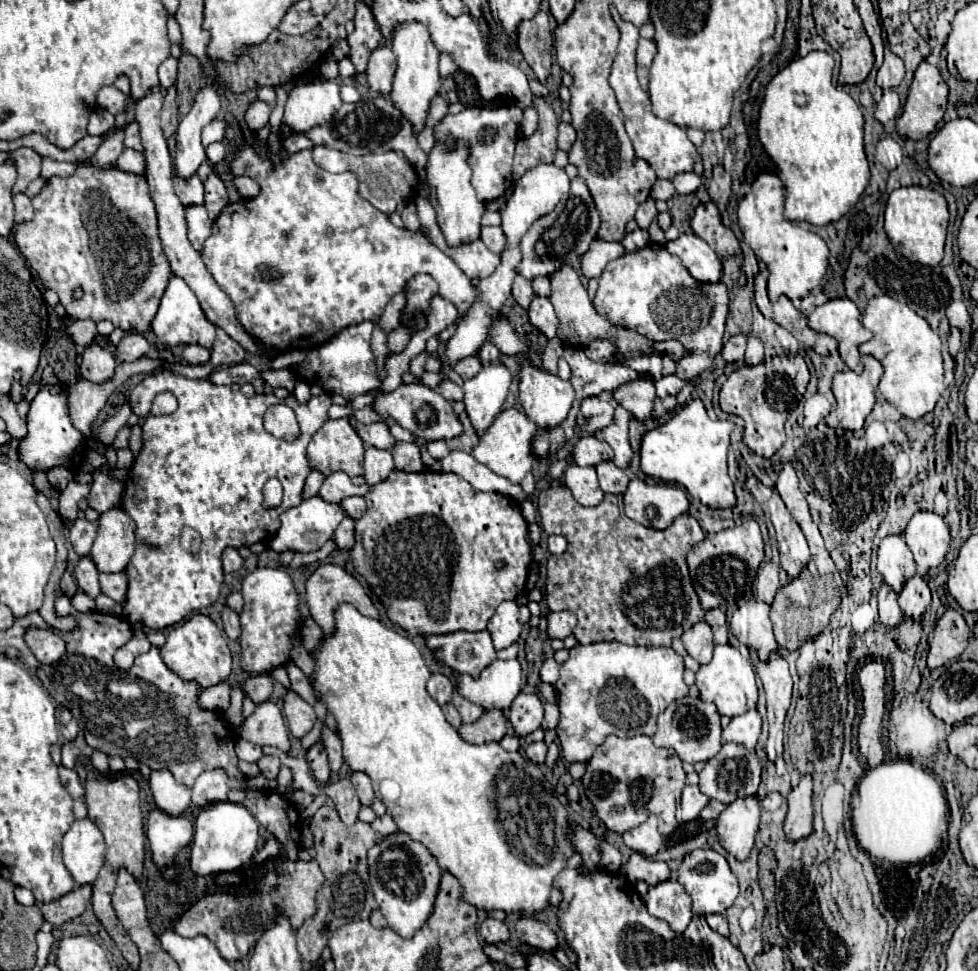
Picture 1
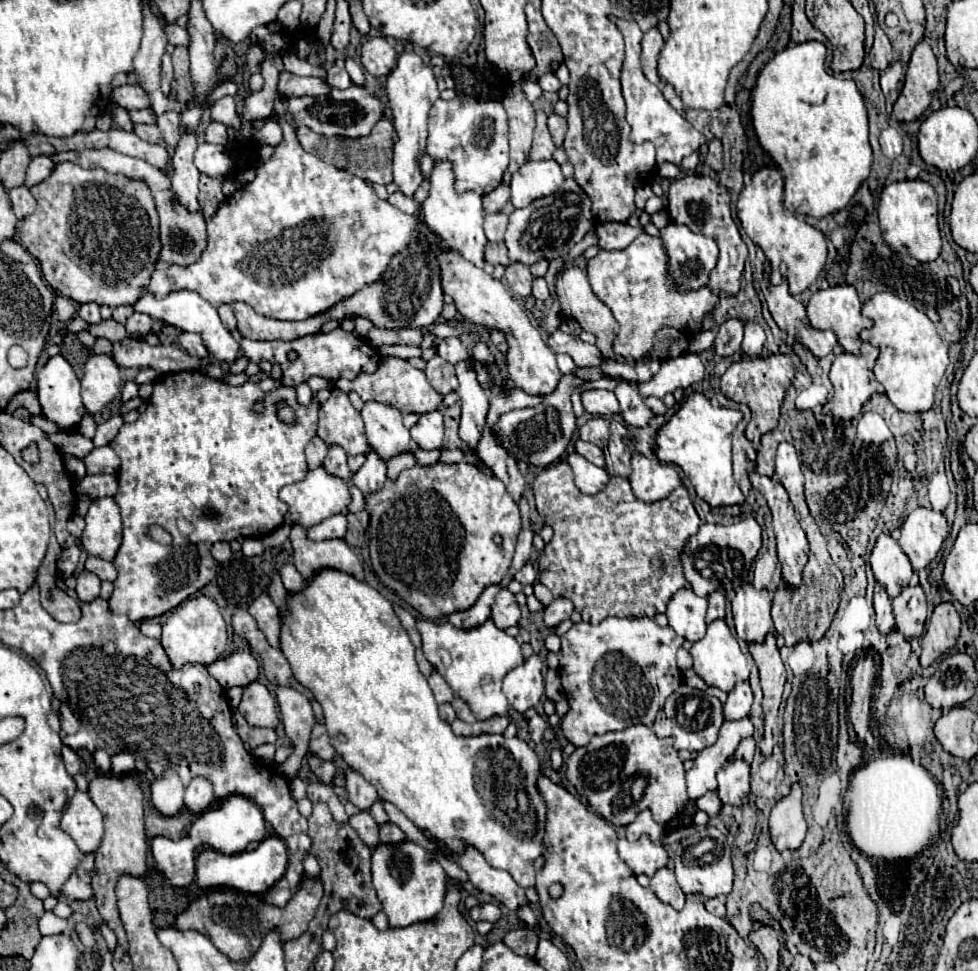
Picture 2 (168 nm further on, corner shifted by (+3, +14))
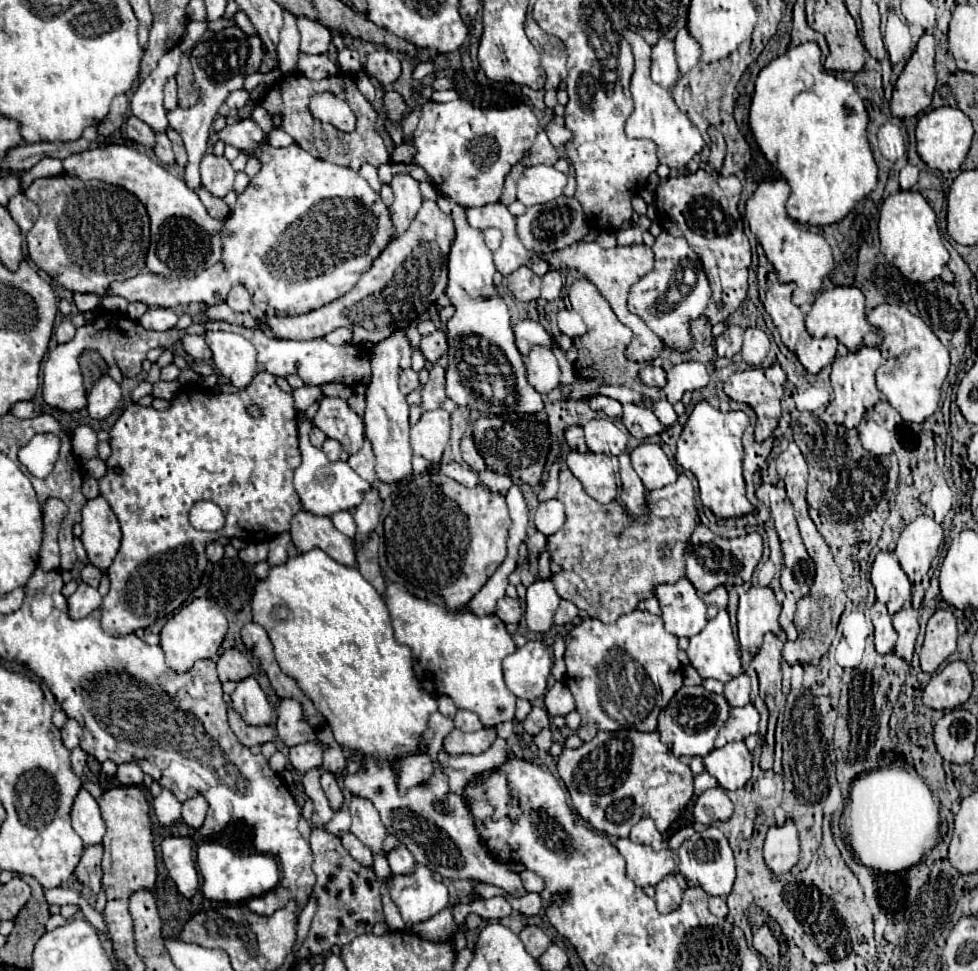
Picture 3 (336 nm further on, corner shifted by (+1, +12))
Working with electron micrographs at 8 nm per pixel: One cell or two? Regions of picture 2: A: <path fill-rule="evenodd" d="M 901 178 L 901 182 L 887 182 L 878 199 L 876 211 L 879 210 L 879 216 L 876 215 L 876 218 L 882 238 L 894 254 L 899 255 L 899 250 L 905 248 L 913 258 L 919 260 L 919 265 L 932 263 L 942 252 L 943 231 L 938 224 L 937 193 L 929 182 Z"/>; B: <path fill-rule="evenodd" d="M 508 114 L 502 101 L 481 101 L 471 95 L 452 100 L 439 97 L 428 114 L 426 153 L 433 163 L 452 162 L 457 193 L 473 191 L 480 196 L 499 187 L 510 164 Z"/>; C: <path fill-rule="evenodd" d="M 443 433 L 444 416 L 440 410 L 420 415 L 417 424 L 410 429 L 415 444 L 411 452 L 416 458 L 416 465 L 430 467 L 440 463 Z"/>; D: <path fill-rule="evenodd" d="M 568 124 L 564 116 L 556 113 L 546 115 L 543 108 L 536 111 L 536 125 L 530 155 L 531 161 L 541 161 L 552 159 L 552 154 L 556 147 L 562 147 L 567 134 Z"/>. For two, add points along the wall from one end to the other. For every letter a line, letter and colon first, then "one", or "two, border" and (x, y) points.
A: one
B: one
C: two, border (415, 446), (417, 445), (423, 449), (440, 449)
D: two, border (548, 117), (546, 125), (555, 147)

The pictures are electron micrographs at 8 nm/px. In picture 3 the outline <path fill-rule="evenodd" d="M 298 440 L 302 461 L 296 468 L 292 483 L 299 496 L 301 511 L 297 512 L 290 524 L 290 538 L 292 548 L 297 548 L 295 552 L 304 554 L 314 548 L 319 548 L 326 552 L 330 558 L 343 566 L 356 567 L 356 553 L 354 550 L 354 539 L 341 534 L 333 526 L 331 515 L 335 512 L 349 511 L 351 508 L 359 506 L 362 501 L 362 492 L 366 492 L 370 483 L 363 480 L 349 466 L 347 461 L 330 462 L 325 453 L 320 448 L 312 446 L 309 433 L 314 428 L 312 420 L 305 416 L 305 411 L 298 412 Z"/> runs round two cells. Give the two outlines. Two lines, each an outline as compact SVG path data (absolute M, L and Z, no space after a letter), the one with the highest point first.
M305 411L298 412L297 421L302 461L295 470L292 483L299 496L302 510L314 516L331 517L335 512L349 511L359 506L362 492L369 489L370 483L356 474L347 461L330 462L320 448L312 446L309 433L314 425L312 420L305 416Z
M301 509L291 520L290 538L297 553L319 548L338 564L356 567L354 539L341 534L328 516L314 516Z

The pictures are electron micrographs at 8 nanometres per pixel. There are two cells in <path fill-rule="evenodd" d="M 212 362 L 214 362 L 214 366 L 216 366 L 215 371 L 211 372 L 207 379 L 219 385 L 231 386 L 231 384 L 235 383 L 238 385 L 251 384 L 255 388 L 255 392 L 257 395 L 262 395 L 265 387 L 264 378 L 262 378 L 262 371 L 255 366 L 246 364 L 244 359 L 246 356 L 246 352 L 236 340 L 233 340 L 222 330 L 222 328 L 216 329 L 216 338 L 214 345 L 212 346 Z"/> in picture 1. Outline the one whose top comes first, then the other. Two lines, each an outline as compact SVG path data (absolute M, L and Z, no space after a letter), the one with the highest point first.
M222 328L216 329L216 338L214 345L212 346L212 362L216 369L221 367L228 367L235 364L242 364L246 352L236 340L233 340L222 330Z
M245 362L215 369L207 376L207 379L214 384L225 386L231 386L233 383L242 385L247 382L255 388L257 395L263 394L266 385L264 378L262 378L262 371Z

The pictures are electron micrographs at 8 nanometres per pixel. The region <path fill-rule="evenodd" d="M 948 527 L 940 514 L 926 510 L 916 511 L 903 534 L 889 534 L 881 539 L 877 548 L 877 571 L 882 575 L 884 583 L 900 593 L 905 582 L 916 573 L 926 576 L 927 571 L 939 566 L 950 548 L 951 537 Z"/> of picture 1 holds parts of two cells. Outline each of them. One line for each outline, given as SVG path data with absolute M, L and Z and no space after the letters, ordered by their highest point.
M916 511L904 529L904 539L912 552L917 573L926 576L927 571L945 560L951 537L948 524L940 514L932 511Z
M889 534L878 545L877 571L885 584L900 593L905 582L917 573L912 552L903 534Z

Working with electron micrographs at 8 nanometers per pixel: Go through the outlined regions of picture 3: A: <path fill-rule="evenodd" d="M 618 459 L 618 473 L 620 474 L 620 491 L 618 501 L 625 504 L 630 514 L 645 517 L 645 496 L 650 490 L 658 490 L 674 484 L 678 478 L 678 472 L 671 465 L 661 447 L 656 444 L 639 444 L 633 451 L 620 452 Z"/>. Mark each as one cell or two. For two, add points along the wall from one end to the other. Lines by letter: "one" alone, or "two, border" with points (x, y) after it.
A: two, border (629, 452), (632, 468), (638, 475), (642, 485), (648, 490)

